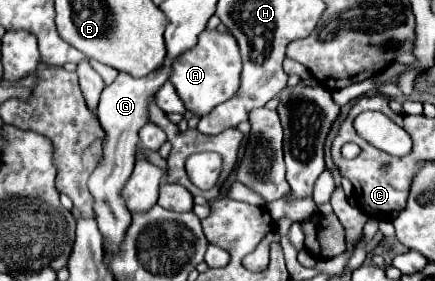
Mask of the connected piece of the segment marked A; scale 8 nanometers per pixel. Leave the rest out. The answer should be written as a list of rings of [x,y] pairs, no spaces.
[[[203,31],[199,35],[199,41],[189,51],[181,53],[171,63],[169,81],[173,83],[177,95],[185,103],[189,111],[193,111],[197,117],[207,115],[213,107],[233,97],[239,85],[241,75],[241,57],[237,49],[237,41],[231,33],[219,33],[219,31]]]

